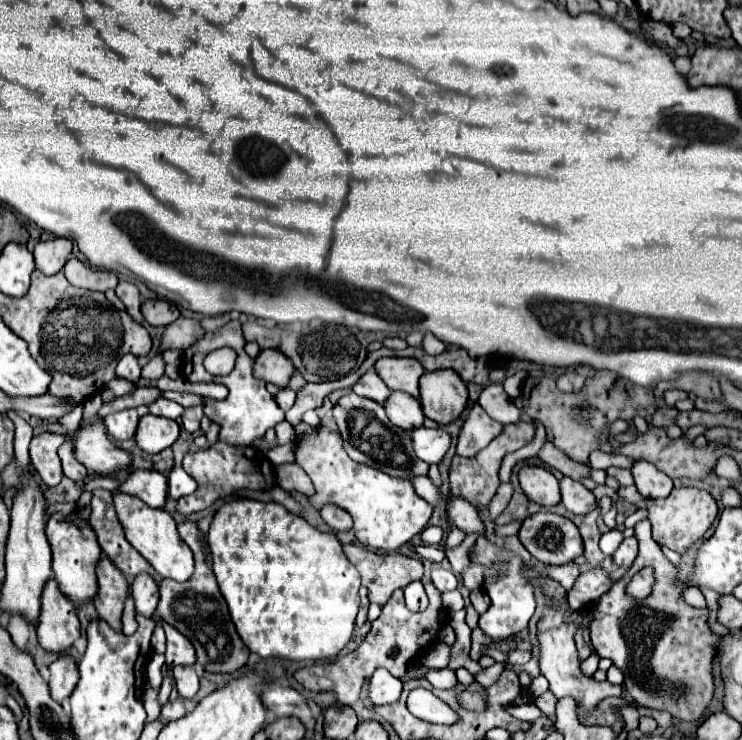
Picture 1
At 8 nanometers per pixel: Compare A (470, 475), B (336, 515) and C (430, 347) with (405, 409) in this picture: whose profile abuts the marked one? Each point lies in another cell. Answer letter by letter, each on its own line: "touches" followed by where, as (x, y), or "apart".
A: apart
B: apart
C: apart

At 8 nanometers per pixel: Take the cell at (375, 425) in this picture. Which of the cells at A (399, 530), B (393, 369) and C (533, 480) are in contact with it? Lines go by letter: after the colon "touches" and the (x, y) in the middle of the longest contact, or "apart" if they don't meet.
A: touches (389, 474)
B: apart
C: apart

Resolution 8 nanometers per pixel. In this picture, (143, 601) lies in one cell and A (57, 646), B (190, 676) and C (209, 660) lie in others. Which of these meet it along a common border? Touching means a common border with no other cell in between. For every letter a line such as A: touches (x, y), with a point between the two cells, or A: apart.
A: apart
B: apart
C: touches (158, 600)

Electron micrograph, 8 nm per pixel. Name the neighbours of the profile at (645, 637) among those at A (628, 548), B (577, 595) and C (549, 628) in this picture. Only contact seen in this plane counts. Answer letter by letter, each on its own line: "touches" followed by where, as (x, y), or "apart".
A: touches (637, 550)
B: touches (602, 593)
C: touches (591, 615)

